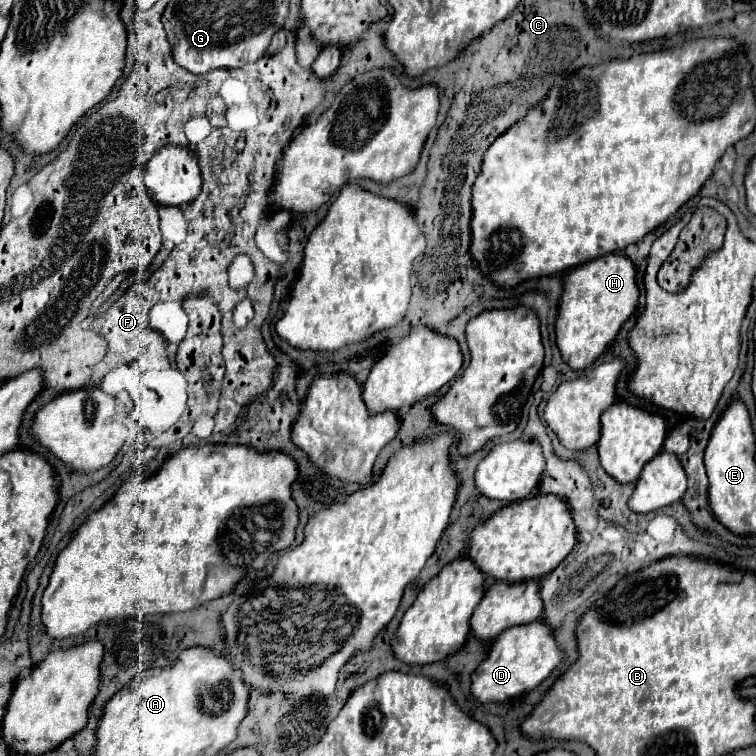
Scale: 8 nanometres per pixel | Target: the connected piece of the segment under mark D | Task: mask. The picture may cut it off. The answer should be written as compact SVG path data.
M544 620L512 626L496 638L488 652L488 658L478 666L478 672L472 676L472 694L480 702L512 700L542 684L562 662L564 652L558 646L552 628L548 628Z

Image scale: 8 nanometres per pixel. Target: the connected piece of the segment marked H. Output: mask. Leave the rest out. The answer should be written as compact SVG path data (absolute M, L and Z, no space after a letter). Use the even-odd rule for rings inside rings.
M606 254L574 268L564 280L564 294L556 320L556 342L564 362L574 370L590 366L616 338L624 322L636 314L638 298L636 268L624 254Z

